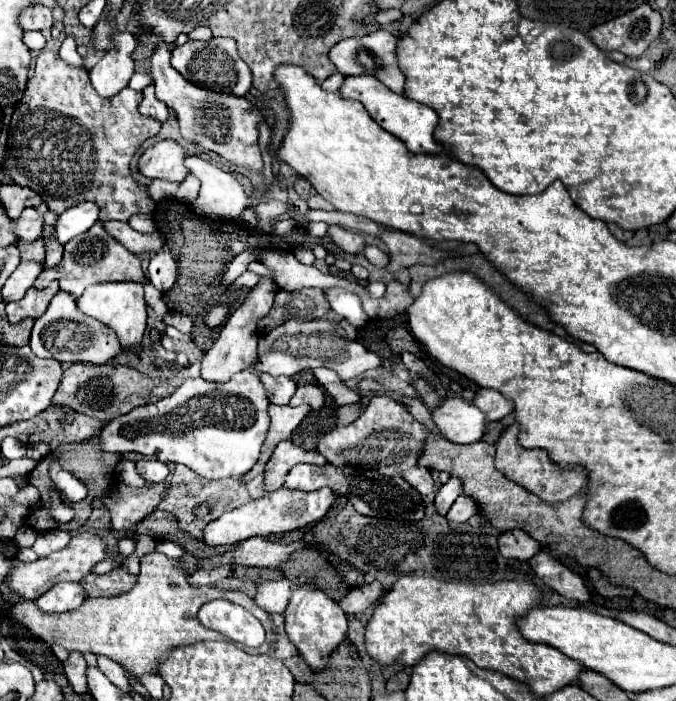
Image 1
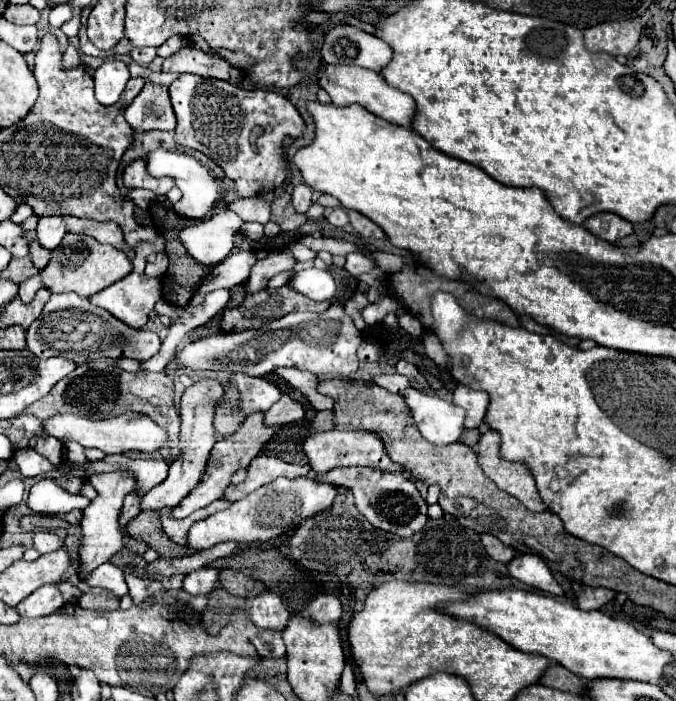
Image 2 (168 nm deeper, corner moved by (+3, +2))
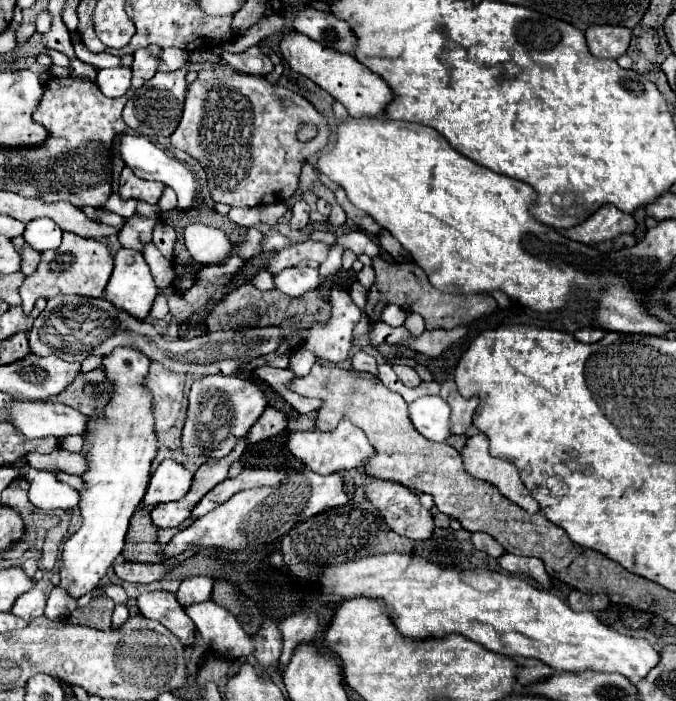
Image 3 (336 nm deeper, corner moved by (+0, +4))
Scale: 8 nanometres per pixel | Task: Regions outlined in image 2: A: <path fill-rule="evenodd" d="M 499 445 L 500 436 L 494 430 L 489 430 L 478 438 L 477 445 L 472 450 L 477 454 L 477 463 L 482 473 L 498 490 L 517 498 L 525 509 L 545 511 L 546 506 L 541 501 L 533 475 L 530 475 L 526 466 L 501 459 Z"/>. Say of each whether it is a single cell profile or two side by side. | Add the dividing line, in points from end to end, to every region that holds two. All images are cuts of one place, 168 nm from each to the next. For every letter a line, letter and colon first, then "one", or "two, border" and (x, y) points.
A: one

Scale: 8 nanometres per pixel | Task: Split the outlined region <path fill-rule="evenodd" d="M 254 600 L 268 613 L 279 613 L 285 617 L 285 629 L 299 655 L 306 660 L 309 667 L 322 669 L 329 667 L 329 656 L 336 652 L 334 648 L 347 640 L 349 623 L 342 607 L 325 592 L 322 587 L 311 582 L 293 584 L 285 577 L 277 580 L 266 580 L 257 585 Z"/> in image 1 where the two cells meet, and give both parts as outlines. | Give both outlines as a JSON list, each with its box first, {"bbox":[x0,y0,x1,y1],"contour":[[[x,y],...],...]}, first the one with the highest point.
[{"bbox":[254,577,295,613],"contour":[[[285,577],[277,580],[266,580],[257,585],[254,600],[268,613],[285,613],[295,584]]]},{"bbox":[283,582,349,669],"contour":[[[311,582],[297,584],[293,587],[292,597],[283,616],[286,633],[309,667],[314,669],[329,667],[328,657],[336,652],[334,648],[342,640],[346,642],[347,628],[349,628],[347,614],[333,597],[328,595],[325,589]]]}]

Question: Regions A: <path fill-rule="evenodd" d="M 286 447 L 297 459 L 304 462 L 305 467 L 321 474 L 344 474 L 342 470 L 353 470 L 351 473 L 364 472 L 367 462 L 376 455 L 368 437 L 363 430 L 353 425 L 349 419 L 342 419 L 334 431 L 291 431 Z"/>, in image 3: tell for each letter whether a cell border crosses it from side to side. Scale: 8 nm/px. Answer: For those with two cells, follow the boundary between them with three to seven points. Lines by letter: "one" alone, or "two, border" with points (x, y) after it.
A: one

